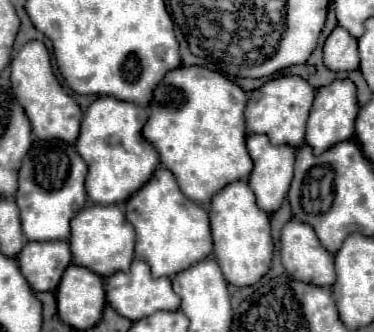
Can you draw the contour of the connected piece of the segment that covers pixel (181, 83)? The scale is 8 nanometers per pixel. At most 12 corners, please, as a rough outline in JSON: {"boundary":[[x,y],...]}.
{"boundary":[[204,66],[162,78],[144,138],[182,194],[246,180],[246,92]]}

